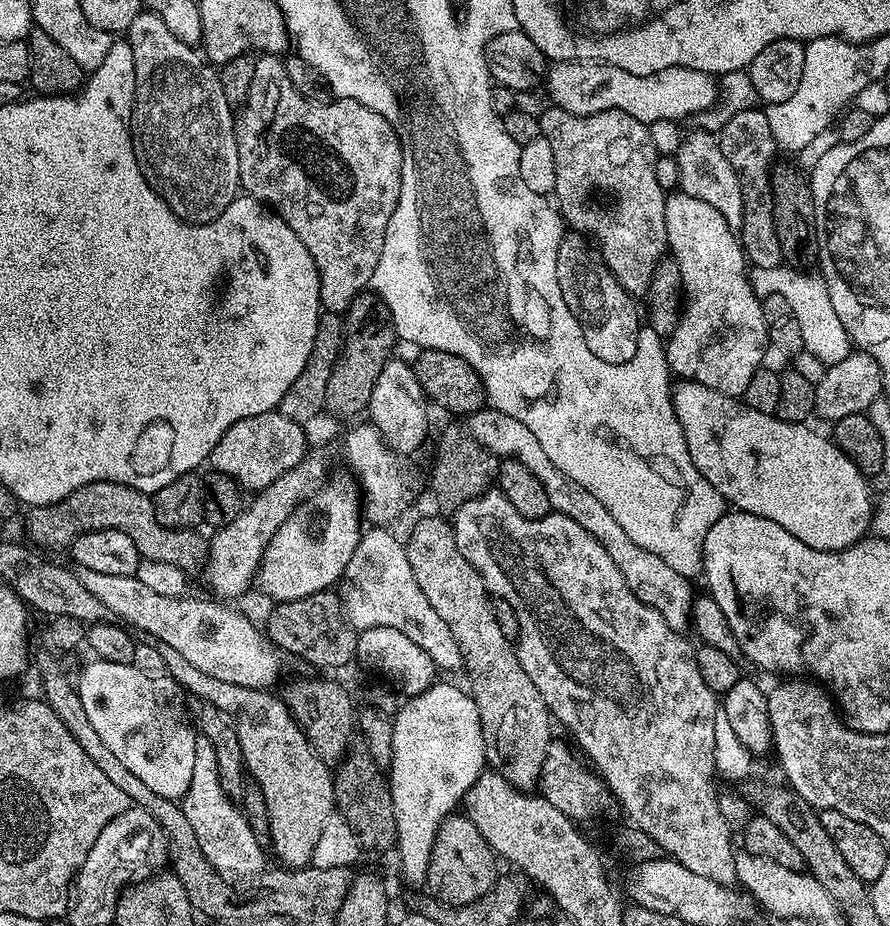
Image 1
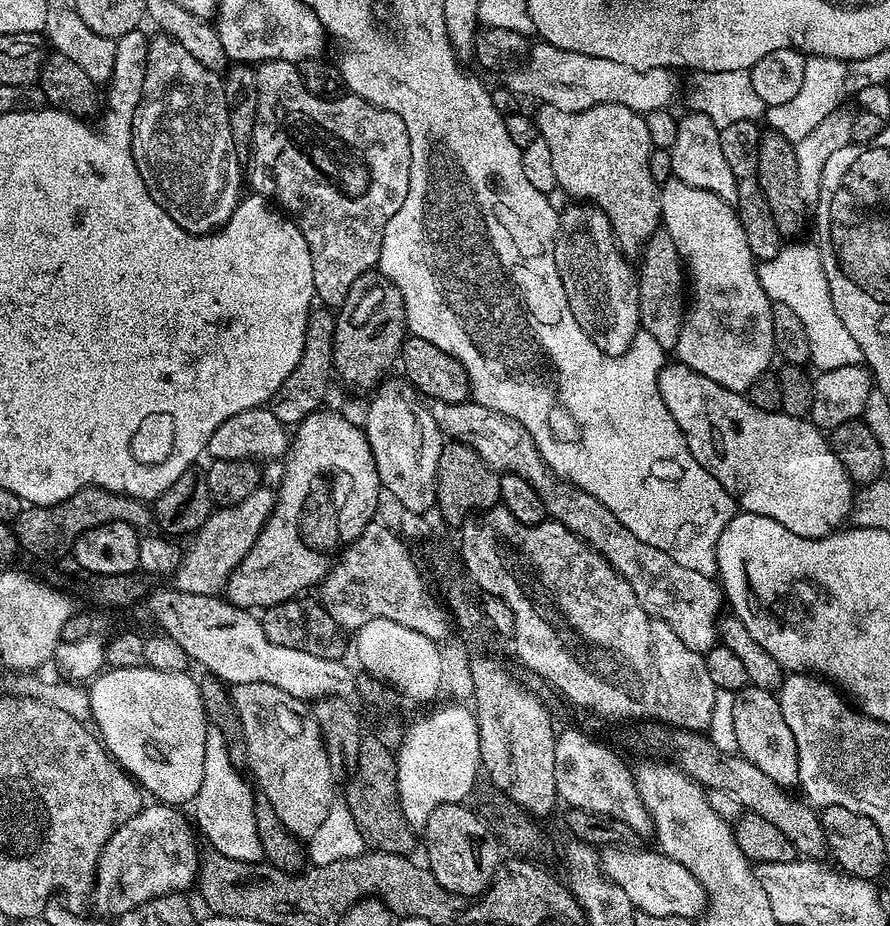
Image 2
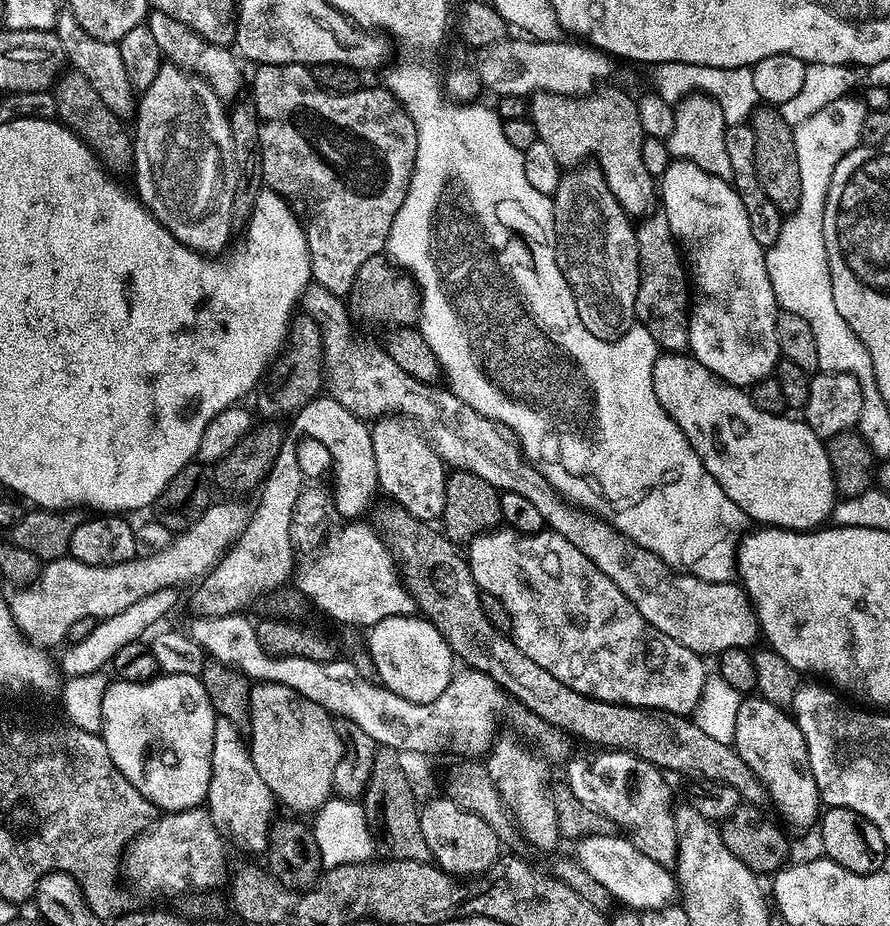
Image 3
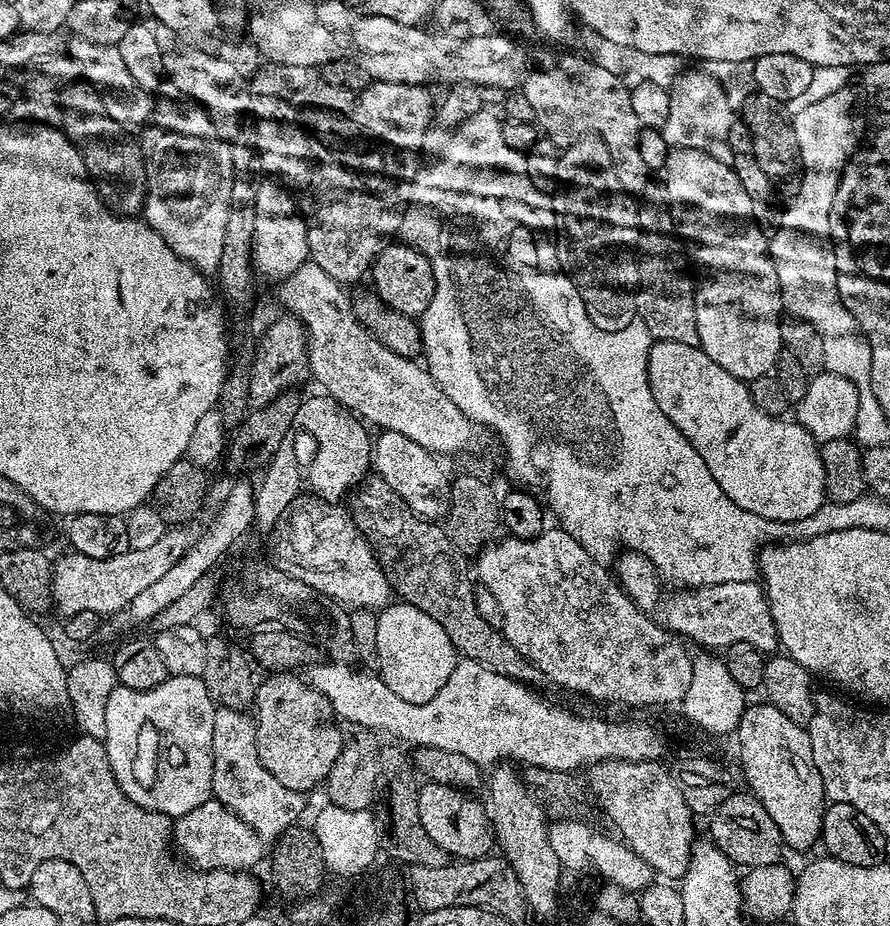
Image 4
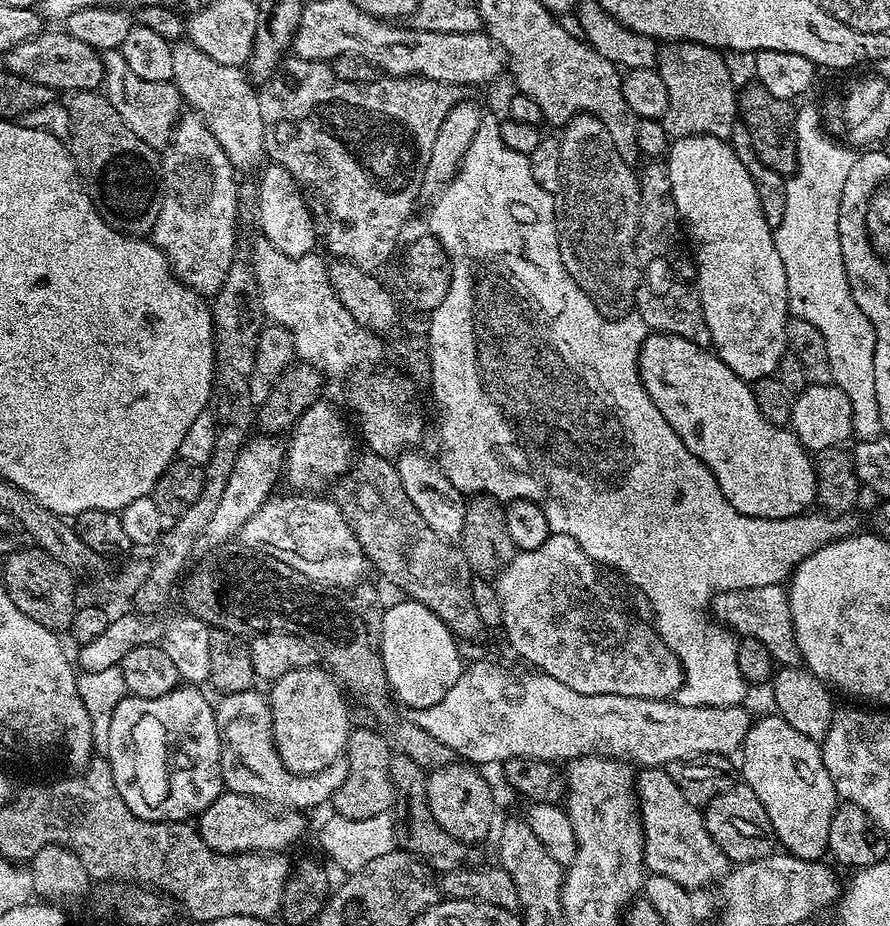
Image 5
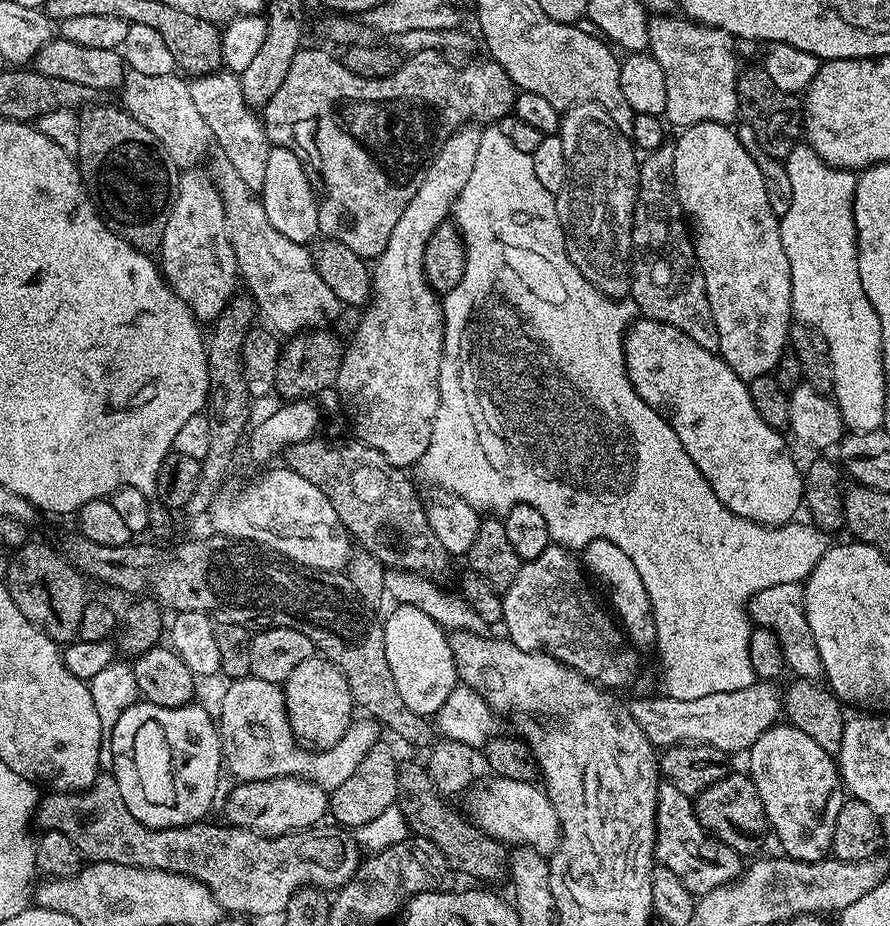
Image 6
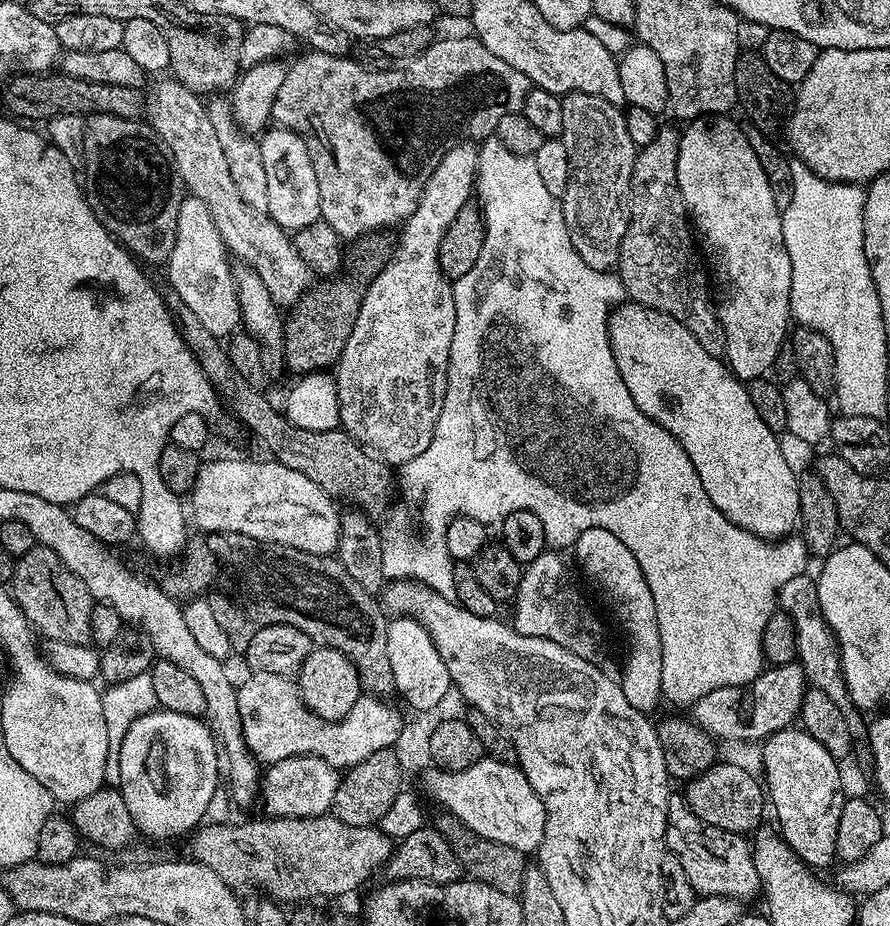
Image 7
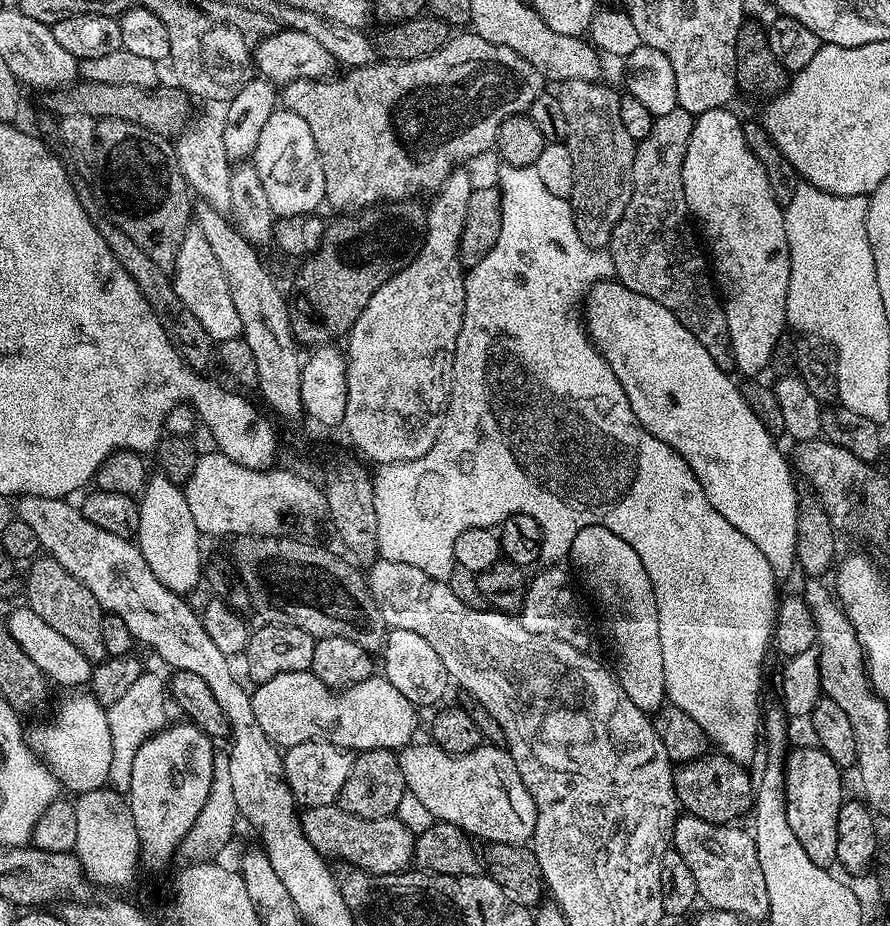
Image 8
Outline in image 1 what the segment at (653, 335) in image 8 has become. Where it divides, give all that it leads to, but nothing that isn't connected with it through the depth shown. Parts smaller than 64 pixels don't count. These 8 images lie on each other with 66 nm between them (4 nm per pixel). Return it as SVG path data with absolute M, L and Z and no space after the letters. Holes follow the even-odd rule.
M680 380L672 389L672 401L674 402L674 414L678 414L678 422L682 426L682 434L686 434L686 446L690 450L690 458L694 466L698 466L702 478L706 478L706 482L710 482L710 486L714 486L714 490L718 490L718 494L722 494L733 509L749 512L762 518L770 518L770 522L778 522L782 530L790 530L790 534L794 534L798 542L806 542L806 546L814 550L840 552L843 548L848 548L851 544L856 544L869 535L874 511L874 492L872 496L872 488L868 485L871 484L869 477L860 472L858 466L854 466L854 462L850 462L848 455L827 435L819 436L814 429L808 428L807 423L791 424L778 419L774 414L762 414L746 406L743 399L727 396L718 390L710 390L710 386L702 386L693 380Z

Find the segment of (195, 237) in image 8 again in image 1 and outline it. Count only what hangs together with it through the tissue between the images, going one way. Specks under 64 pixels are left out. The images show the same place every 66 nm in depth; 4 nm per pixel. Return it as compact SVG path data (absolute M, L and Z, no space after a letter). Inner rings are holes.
M142 10L126 33L130 50L134 50L136 97L132 103L130 123L132 145L138 166L150 186L187 224L204 225L220 217L222 210L241 195L238 174L238 142L234 108L222 94L219 71L193 45L170 34L170 26L158 14Z

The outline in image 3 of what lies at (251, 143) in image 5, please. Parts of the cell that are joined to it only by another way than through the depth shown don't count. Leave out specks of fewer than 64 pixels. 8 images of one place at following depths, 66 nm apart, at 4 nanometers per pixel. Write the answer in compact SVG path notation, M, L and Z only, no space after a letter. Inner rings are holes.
M155 10L149 11L146 27L150 30L150 34L154 34L154 42L158 42L161 57L167 58L171 63L177 64L179 68L185 68L186 71L203 78L220 95L222 101L232 102L241 95L241 93L239 94L240 83L243 80L245 83L246 76L240 73L241 61L234 55L231 47L210 42L194 30L190 30L190 26L170 18L170 14Z

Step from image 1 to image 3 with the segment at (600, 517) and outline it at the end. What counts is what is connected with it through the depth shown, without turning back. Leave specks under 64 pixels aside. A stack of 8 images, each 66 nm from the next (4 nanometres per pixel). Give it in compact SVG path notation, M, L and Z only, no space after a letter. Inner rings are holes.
M309 283L302 297L302 308L307 315L314 318L314 322L318 322L322 330L327 391L333 400L346 406L346 410L350 410L365 422L375 421L385 414L399 414L418 425L445 465L478 474L478 478L490 482L490 486L494 486L500 492L513 492L522 494L522 498L530 498L530 502L538 506L545 525L551 531L562 534L566 542L574 542L574 546L578 546L578 550L582 550L582 554L586 554L586 558L590 558L590 562L594 562L594 566L598 566L598 570L602 570L602 574L606 574L606 578L610 578L610 582L614 582L614 586L618 586L618 590L622 590L622 594L626 594L626 598L634 602L638 614L642 614L642 618L646 618L650 626L662 630L662 634L674 638L674 642L682 642L686 650L694 650L699 656L712 658L728 648L749 649L755 640L761 639L756 611L739 583L711 584L708 580L690 575L689 572L671 568L669 564L662 562L662 558L658 558L658 554L646 550L646 546L638 546L638 542L626 538L626 534L622 534L613 524L607 524L587 508L569 504L568 499L558 490L554 490L554 486L546 482L546 478L536 466L526 459L524 451L520 448L520 439L514 434L514 430L510 430L494 418L486 418L486 414L478 414L474 406L466 406L466 402L462 402L462 398L455 396L447 387L424 384L418 378L406 374L406 370L402 370L402 366L398 366L398 362L394 362L394 358L390 358L383 347L376 346L376 349L372 349L364 344L356 344L355 338L352 337L354 320L350 315L349 305L321 284Z

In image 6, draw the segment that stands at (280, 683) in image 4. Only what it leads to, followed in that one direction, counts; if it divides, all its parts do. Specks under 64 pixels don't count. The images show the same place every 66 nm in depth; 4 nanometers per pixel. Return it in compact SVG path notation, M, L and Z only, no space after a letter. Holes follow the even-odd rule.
M314 654L290 673L290 678L284 681L282 687L293 737L297 741L305 740L306 743L313 744L308 746L316 750L336 747L336 743L344 737L346 729L354 723L350 686L342 670L338 670L338 666L334 666L334 662L324 656Z

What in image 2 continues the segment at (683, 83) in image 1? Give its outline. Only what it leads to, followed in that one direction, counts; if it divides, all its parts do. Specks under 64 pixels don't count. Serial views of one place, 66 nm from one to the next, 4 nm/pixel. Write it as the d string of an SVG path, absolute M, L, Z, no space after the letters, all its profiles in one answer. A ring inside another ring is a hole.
M543 42L533 43L523 63L509 71L507 76L506 87L517 96L533 96L540 100L536 102L549 104L563 112L581 112L594 106L617 104L647 114L667 109L676 96L677 73L673 69L630 70L630 66L610 62L610 58L594 58L590 54L562 50Z

